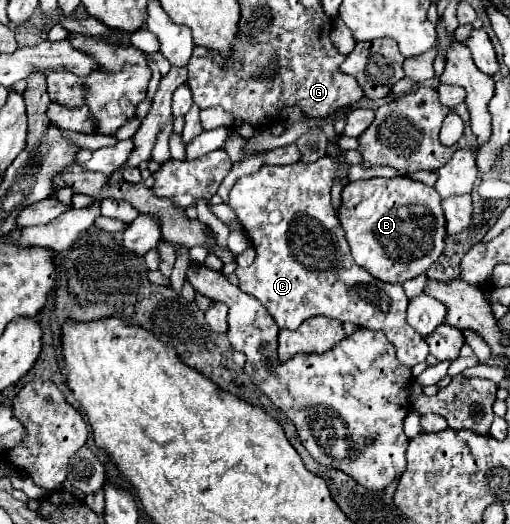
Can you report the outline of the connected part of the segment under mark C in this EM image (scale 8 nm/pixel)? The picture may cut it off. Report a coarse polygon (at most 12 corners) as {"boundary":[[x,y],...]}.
{"boundary":[[262,166],[228,206],[256,250],[239,287],[280,328],[312,316],[426,360],[402,284],[352,260],[338,166]]}

